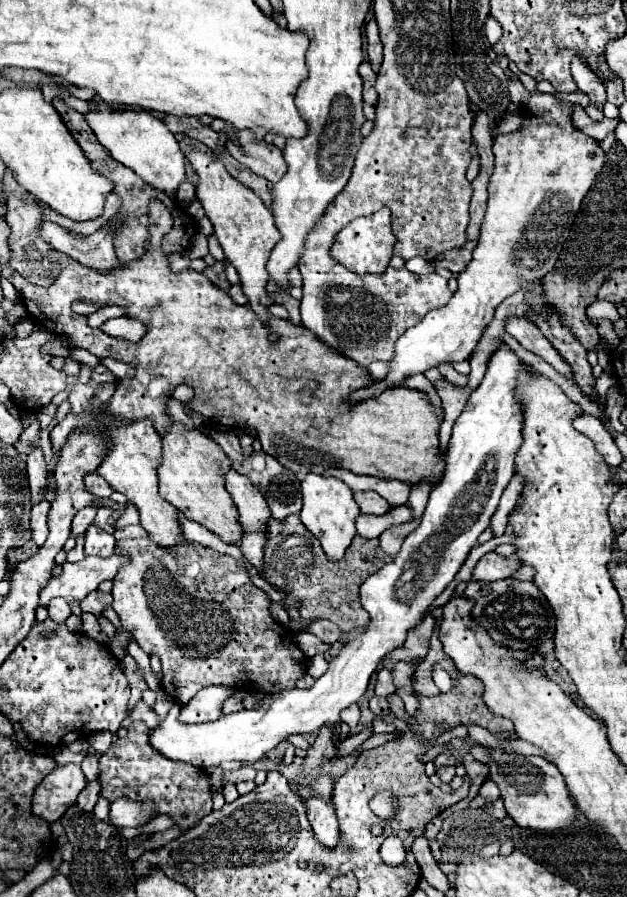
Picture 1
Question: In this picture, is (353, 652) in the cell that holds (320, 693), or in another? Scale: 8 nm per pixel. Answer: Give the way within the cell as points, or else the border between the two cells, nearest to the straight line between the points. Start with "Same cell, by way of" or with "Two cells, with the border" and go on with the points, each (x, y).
Same cell, by way of (336, 678), (342, 662)

